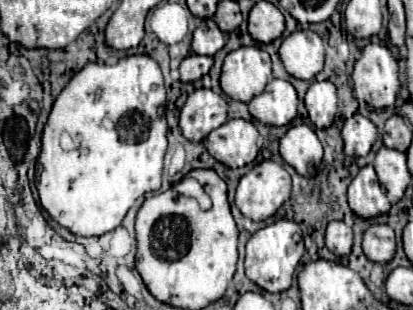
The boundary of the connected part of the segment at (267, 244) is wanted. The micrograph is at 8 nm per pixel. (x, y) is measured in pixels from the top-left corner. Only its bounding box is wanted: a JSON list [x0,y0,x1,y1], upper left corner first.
[246,219,304,293]

